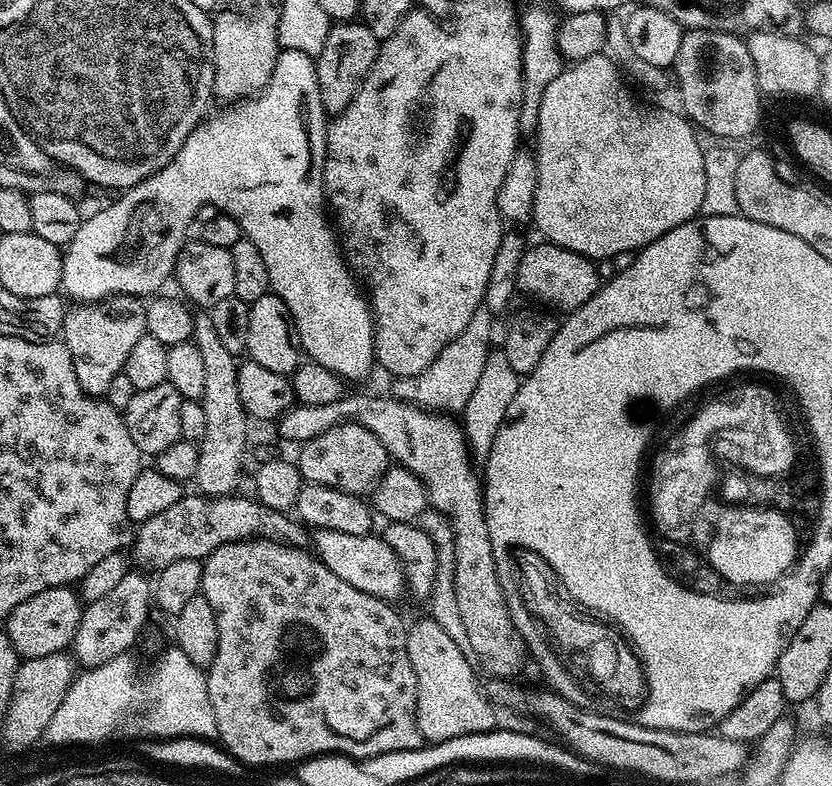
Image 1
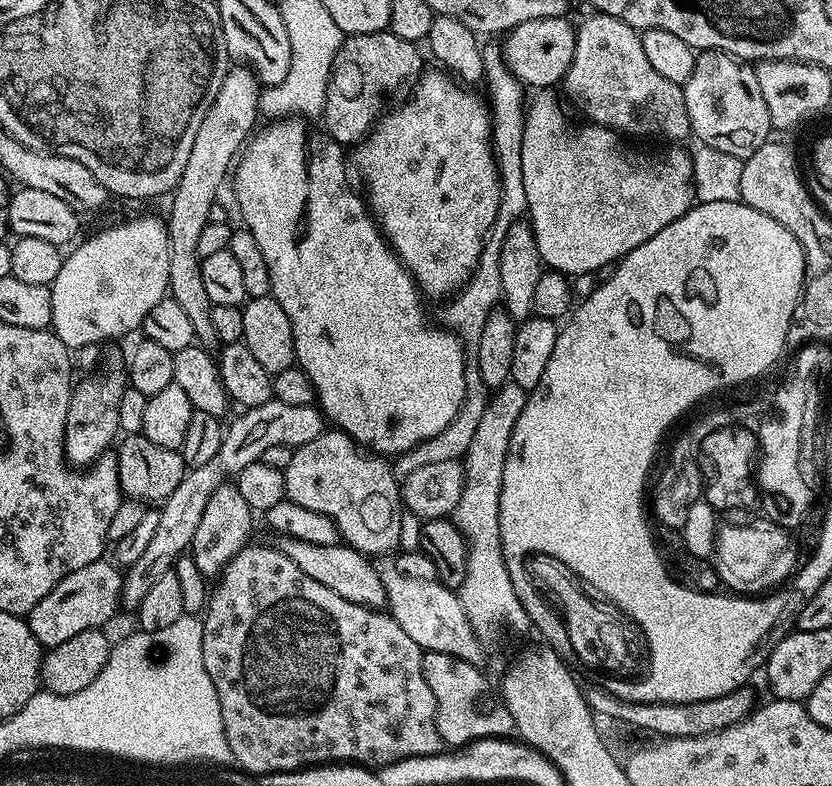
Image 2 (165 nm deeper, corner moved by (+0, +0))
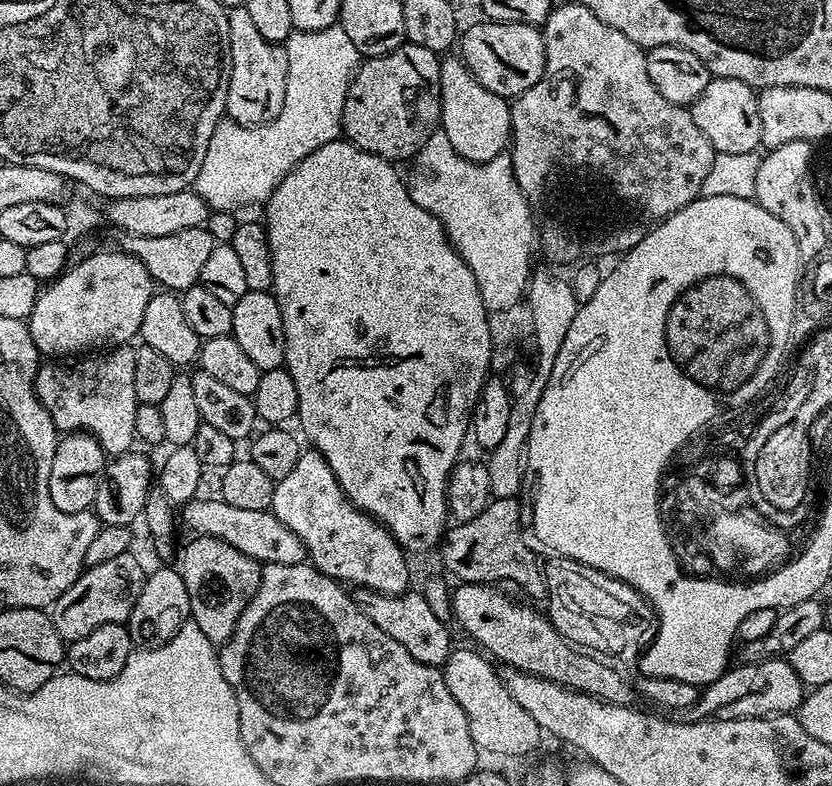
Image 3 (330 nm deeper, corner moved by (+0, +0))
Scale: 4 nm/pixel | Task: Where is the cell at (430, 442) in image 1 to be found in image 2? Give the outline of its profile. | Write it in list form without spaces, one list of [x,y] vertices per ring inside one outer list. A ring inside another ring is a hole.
[[[276,399],[266,402],[262,406],[241,411],[241,416],[231,425],[225,427],[222,447],[218,454],[206,462],[206,466],[188,468],[182,482],[174,486],[174,490],[159,505],[160,521],[150,546],[142,553],[142,558],[126,568],[123,573],[124,585],[120,591],[121,605],[126,609],[139,609],[142,598],[153,588],[154,582],[162,578],[162,574],[173,571],[177,560],[185,555],[192,547],[194,530],[198,530],[198,522],[202,522],[202,514],[206,511],[206,502],[210,502],[210,494],[224,484],[229,483],[246,466],[254,461],[267,457],[271,448],[288,448],[295,450],[306,442],[314,442],[326,430],[326,421],[319,407],[307,404],[306,406],[286,406],[286,402]]]

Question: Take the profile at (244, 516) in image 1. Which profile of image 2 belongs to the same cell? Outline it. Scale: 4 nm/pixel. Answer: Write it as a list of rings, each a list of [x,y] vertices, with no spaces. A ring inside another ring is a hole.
[[[281,536],[275,541],[274,547],[282,554],[286,554],[286,558],[290,558],[294,566],[302,570],[302,574],[314,578],[314,582],[322,582],[322,586],[334,590],[334,594],[346,598],[346,602],[354,602],[358,606],[377,610],[387,605],[386,586],[382,586],[377,565],[348,544],[337,542],[330,546],[317,546],[314,542],[302,542],[298,538]]]

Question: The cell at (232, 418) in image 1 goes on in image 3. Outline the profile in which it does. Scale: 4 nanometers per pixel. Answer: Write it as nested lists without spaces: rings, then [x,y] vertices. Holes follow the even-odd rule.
[[[192,536],[189,541],[181,552],[179,549],[178,571],[182,582],[186,582],[186,594],[190,594],[190,619],[212,644],[219,646],[234,634],[234,626],[238,626],[238,618],[242,618],[242,610],[246,610],[250,598],[254,598],[262,565],[259,560],[234,550],[230,542],[222,542],[218,538]]]

